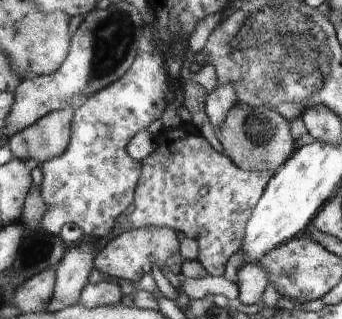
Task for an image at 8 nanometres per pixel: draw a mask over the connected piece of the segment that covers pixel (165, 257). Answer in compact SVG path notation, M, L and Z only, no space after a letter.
M151 226L128 229L111 241L106 243L106 247L96 256L95 267L106 277L114 277L122 281L138 281L146 273L152 271L156 263L164 263L166 267L170 265L168 271L178 273L183 267L184 259L178 253L180 243L176 239L176 233L170 227Z

